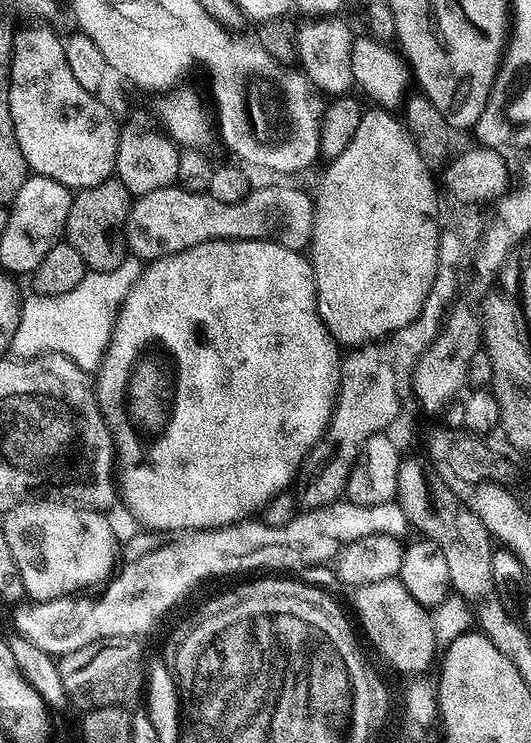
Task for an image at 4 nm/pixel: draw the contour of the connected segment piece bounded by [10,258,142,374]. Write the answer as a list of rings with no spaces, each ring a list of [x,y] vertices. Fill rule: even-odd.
[[[125,258],[122,266],[114,266],[109,272],[85,271],[82,282],[70,294],[57,296],[29,295],[21,303],[18,330],[14,330],[12,347],[13,357],[22,360],[33,360],[48,352],[57,352],[73,360],[82,371],[92,374],[104,360],[104,352],[112,337],[112,327],[116,313],[120,310],[132,285],[140,277],[141,261]]]

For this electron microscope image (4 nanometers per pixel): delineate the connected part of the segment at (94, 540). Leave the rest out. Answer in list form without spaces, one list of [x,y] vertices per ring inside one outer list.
[[[33,498],[3,513],[2,530],[6,534],[6,542],[10,542],[14,562],[18,562],[18,574],[22,574],[22,586],[29,601],[39,602],[80,594],[92,590],[88,588],[95,584],[103,585],[112,576],[118,561],[116,532],[108,518],[95,508],[81,508],[79,504],[63,498]]]

